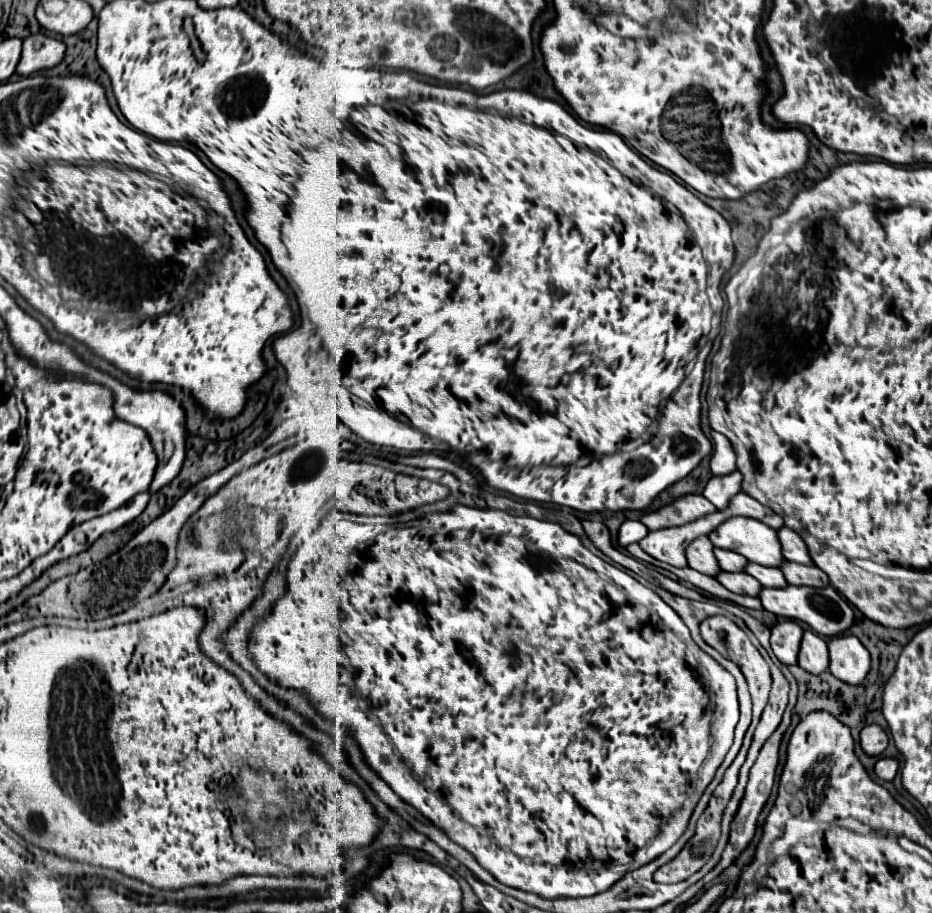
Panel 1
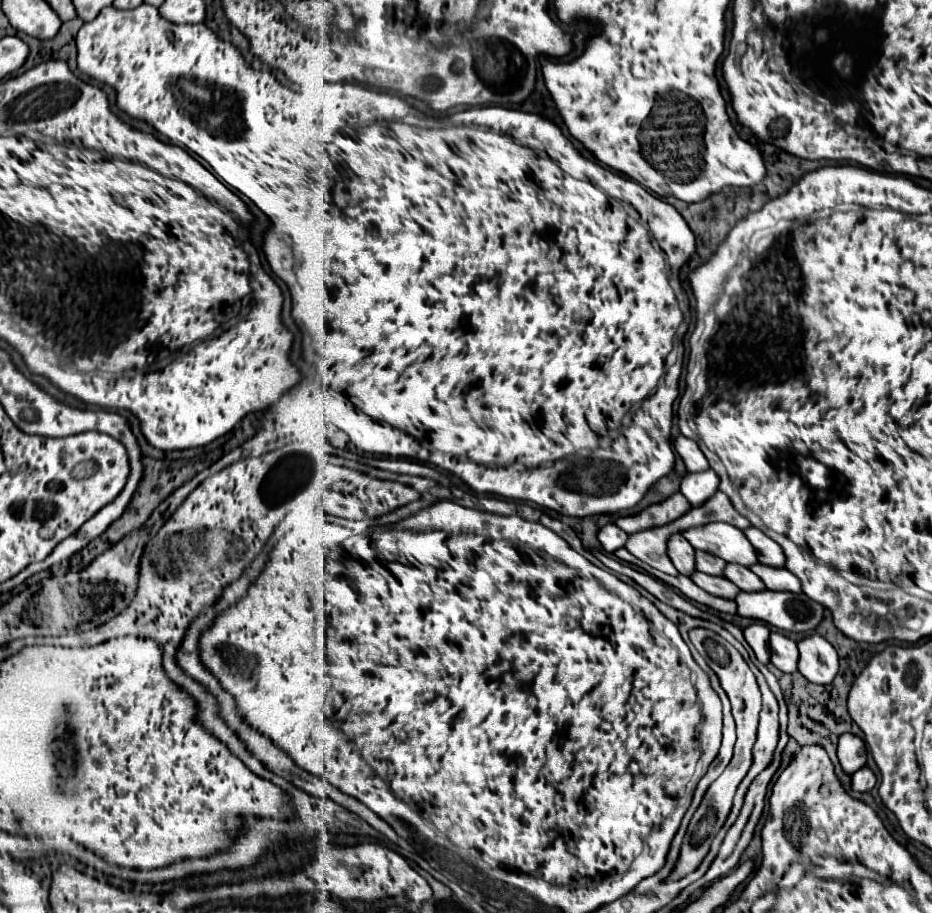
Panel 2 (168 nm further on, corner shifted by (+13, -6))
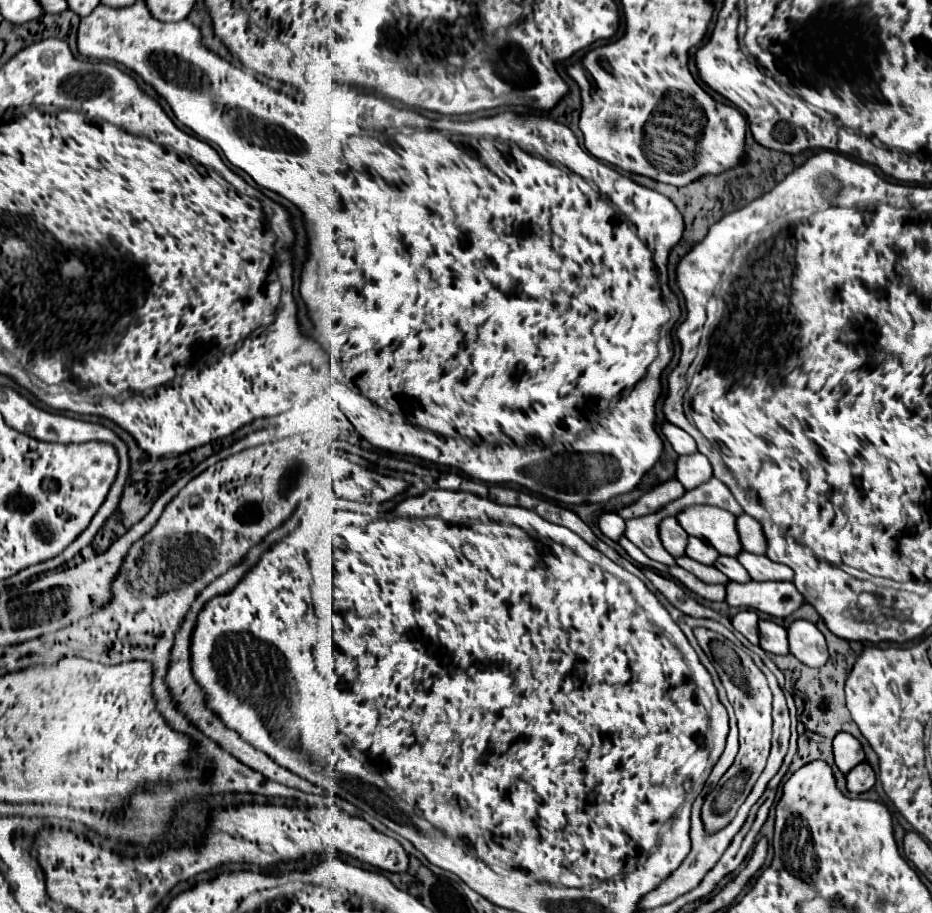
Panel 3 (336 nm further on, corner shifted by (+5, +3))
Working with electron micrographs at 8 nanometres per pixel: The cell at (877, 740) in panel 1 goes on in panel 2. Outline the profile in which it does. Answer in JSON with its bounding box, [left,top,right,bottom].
[836,733,866,775]

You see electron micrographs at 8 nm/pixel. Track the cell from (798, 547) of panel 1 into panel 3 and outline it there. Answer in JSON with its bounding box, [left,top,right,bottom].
[736,514,768,554]

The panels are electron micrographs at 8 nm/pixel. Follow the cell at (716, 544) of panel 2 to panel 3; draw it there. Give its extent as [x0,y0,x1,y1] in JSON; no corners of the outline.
[678,506,744,556]

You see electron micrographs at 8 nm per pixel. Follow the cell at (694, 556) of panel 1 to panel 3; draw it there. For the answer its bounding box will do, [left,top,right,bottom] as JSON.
[660,518,688,558]

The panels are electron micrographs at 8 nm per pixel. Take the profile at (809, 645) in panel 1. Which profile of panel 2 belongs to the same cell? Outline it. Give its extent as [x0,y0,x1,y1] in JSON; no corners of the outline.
[770,631,798,673]

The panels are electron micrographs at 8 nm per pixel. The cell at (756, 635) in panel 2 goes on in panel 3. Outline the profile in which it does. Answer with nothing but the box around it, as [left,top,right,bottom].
[732,612,760,646]

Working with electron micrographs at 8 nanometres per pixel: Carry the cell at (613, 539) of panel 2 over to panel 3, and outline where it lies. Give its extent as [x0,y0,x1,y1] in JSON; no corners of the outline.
[598,512,626,542]

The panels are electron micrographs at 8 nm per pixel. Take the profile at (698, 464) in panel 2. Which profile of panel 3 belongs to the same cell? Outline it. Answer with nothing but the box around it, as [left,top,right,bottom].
[662,422,698,454]

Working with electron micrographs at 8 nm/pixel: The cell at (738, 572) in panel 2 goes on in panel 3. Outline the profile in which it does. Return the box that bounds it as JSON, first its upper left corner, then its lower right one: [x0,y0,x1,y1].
[714,556,750,582]

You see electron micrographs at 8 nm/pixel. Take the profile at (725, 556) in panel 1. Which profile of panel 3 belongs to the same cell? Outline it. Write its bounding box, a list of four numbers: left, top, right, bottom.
[686,536,720,564]

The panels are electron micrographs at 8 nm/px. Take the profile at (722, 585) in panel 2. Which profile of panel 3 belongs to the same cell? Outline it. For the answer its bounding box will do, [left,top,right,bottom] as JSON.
[676,556,730,584]

